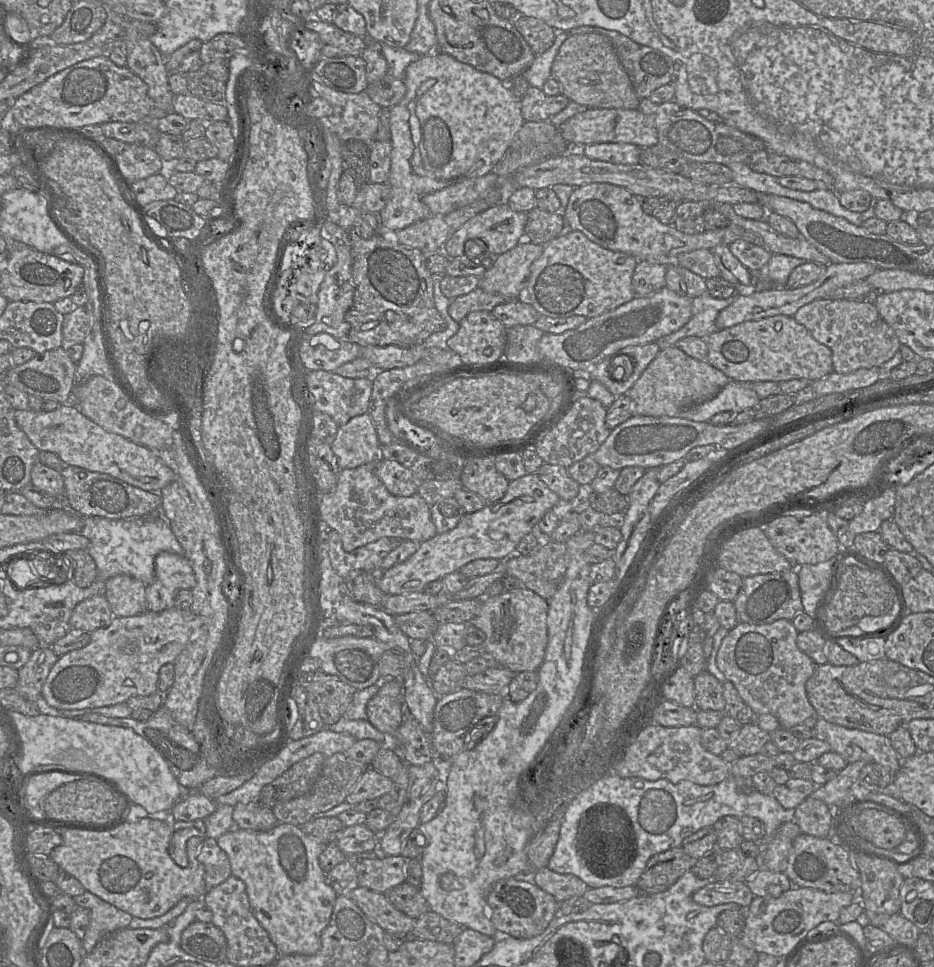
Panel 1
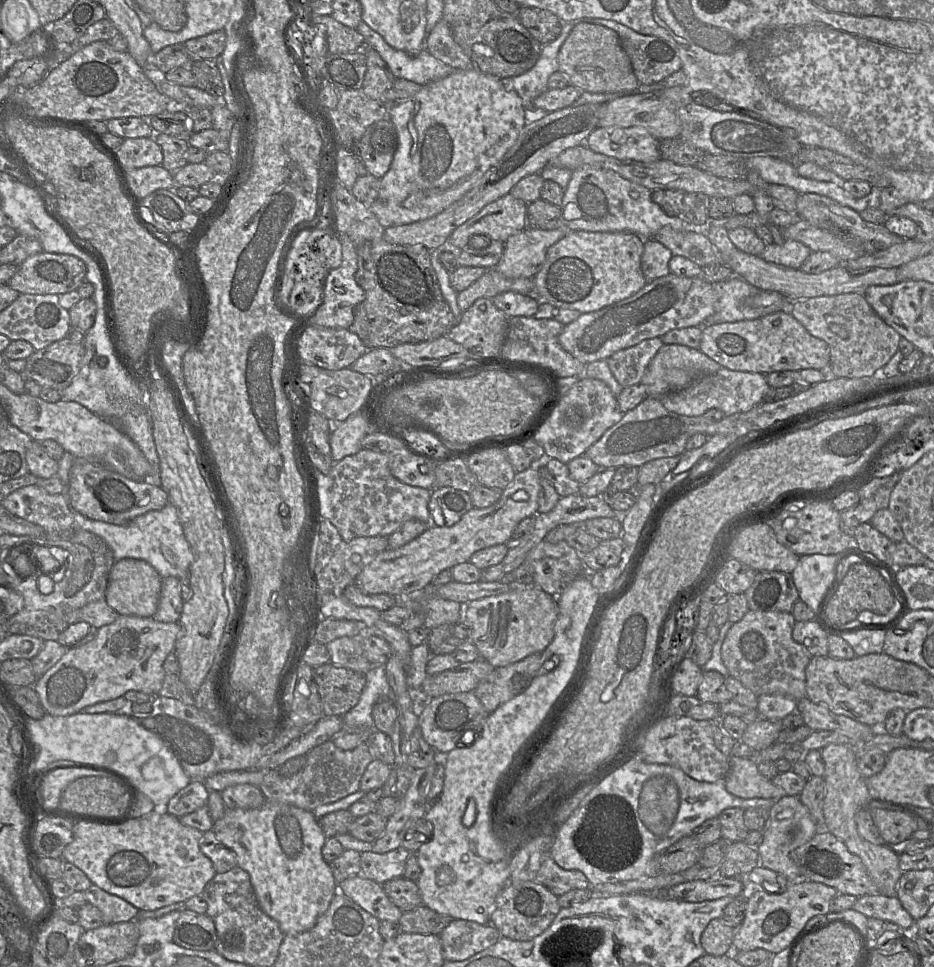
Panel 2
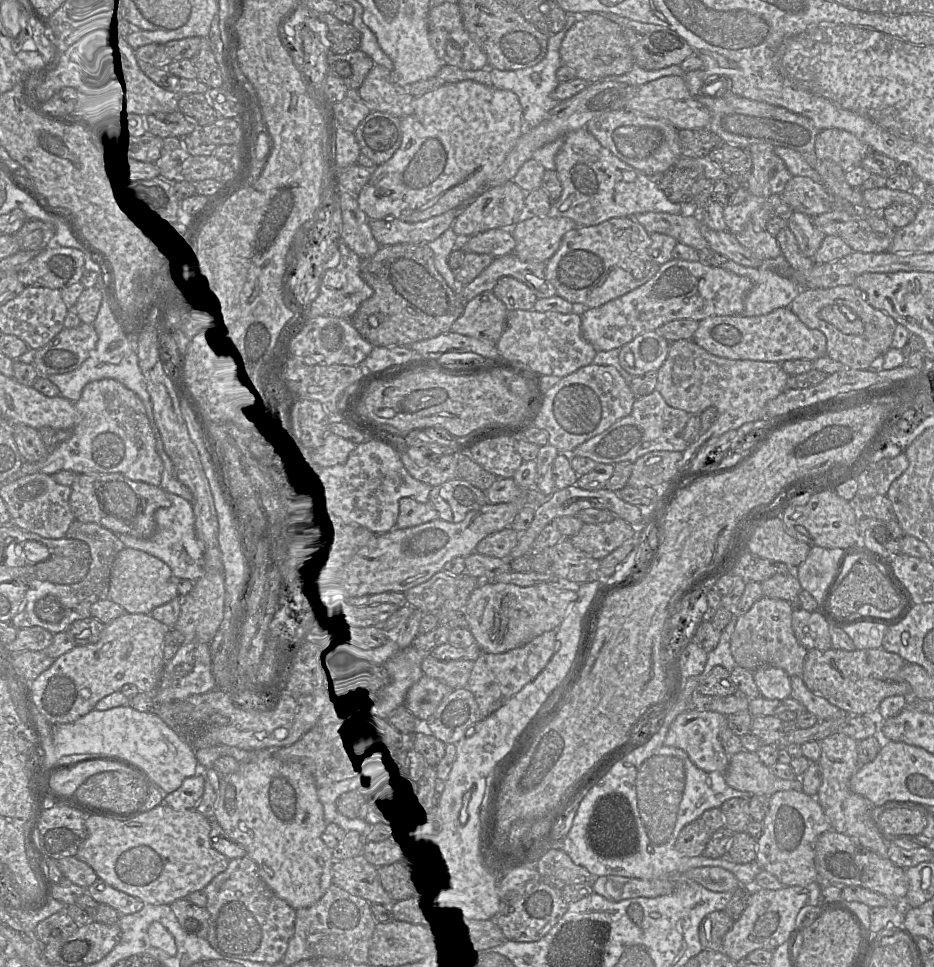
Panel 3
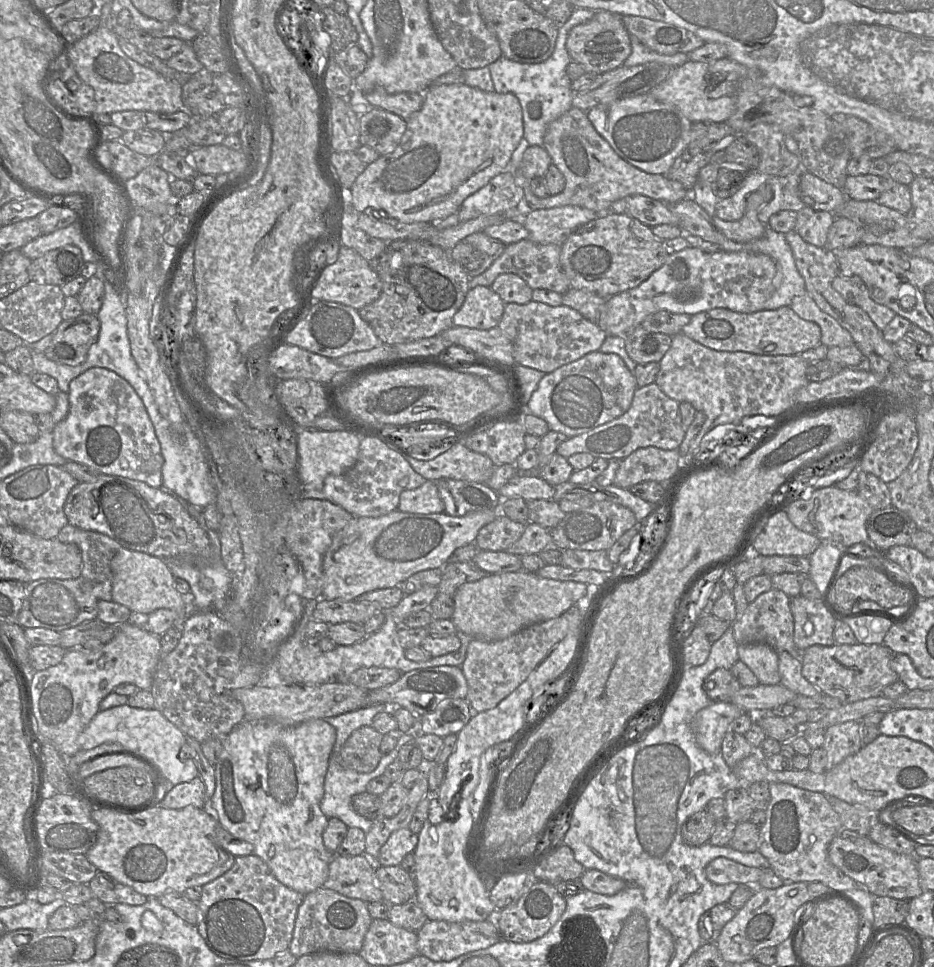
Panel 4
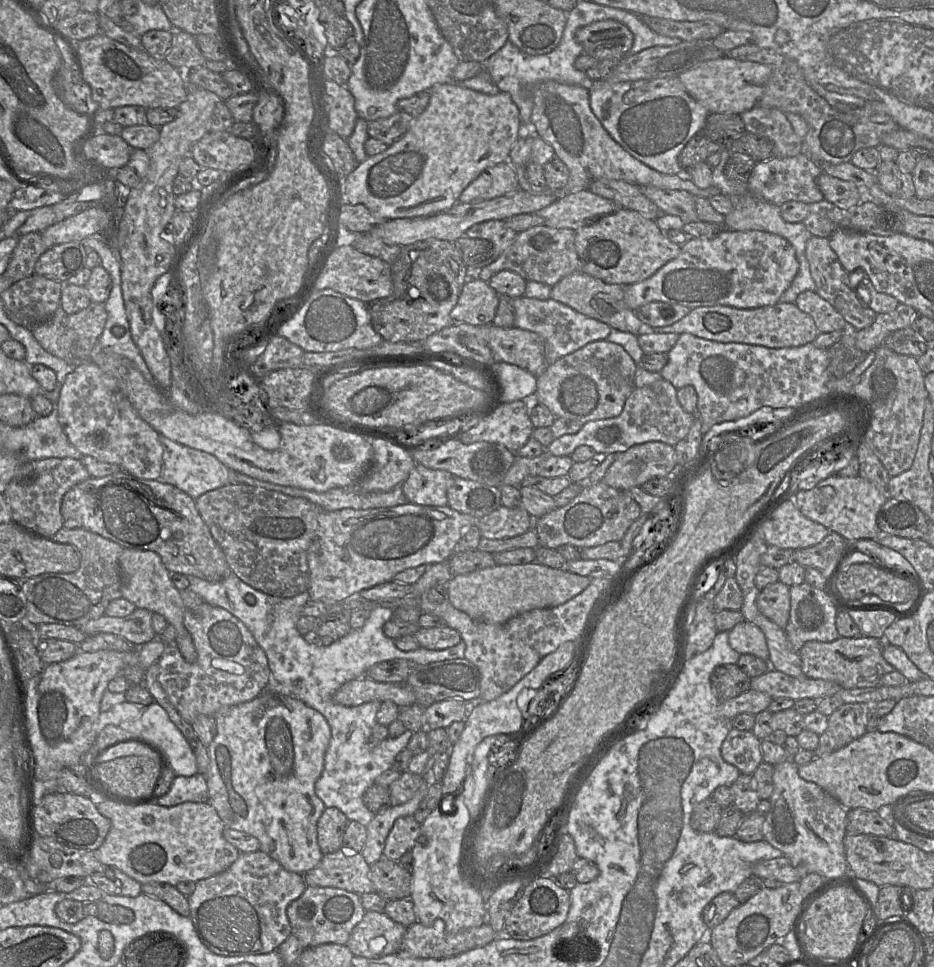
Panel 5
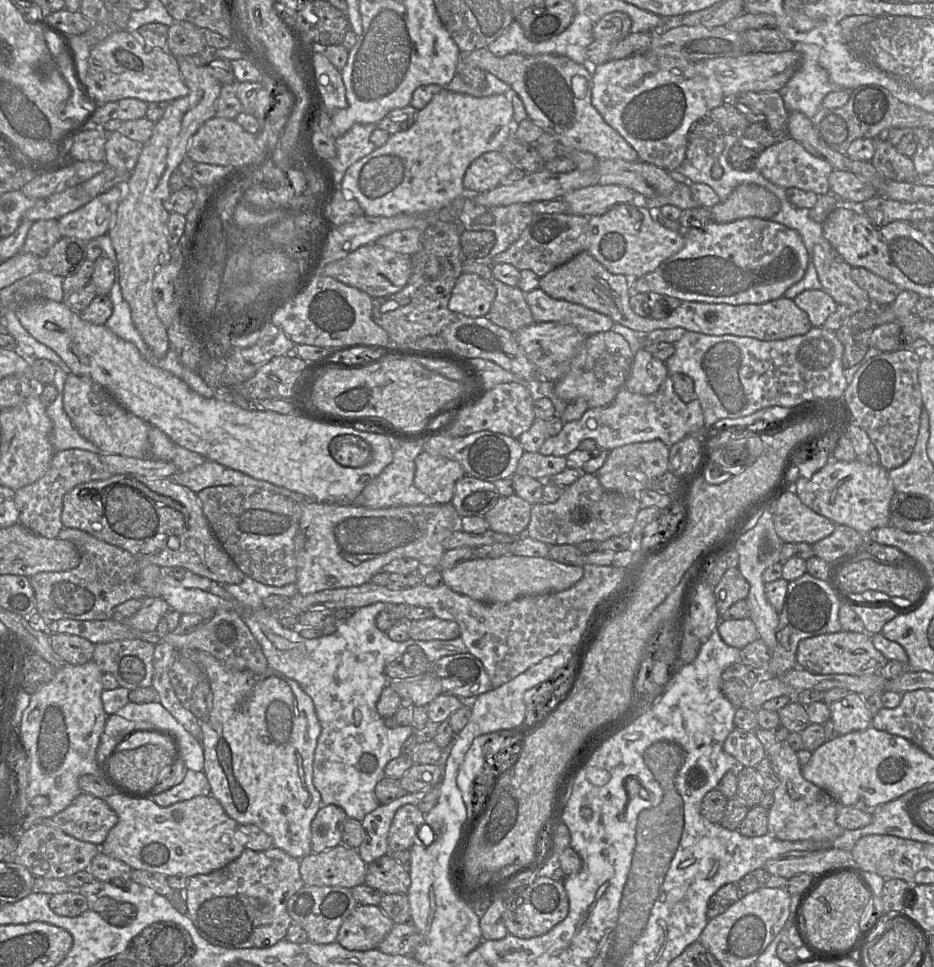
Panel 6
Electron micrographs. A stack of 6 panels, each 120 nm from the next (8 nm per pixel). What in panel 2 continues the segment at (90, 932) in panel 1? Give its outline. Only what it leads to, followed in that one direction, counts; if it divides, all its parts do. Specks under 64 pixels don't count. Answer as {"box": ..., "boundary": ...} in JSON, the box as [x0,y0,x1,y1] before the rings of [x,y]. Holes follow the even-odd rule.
{"box":[83,884,139,924],"boundary":[[[94,884],[83,893],[86,901],[101,911],[104,924],[135,920],[139,912],[139,909],[131,903]]]}

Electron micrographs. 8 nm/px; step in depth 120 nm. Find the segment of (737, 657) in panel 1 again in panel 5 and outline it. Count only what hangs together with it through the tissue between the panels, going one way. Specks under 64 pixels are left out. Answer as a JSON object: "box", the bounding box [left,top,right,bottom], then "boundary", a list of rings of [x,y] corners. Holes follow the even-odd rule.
{"box":[757,581,790,630],"boundary":[[[781,581],[767,585],[757,597],[759,611],[783,630],[790,617],[790,587]]]}

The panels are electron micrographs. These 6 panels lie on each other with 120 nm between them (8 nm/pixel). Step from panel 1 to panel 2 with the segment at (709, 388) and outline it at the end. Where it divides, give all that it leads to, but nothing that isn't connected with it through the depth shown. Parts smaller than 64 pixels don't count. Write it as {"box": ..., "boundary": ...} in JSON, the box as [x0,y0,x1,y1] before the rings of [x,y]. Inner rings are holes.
{"box":[640,344,722,398],"boundary":[[[663,344],[647,366],[640,383],[645,386],[647,397],[662,398],[664,395],[685,388],[702,375],[710,375],[722,366],[709,358],[700,349],[679,344]]]}

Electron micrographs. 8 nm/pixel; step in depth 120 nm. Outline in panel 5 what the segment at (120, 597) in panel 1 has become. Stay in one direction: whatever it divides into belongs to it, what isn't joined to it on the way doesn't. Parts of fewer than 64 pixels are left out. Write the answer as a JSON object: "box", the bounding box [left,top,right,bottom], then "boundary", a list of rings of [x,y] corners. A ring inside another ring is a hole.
{"box":[119,548,197,663],"boundary":[[[124,548],[119,558],[119,566],[122,598],[132,602],[137,608],[163,615],[168,624],[173,625],[176,630],[175,644],[181,654],[187,662],[194,663],[197,659],[197,651],[184,624],[184,614],[187,608],[183,603],[180,591],[171,580],[170,572],[164,566],[159,555],[152,551]]]}

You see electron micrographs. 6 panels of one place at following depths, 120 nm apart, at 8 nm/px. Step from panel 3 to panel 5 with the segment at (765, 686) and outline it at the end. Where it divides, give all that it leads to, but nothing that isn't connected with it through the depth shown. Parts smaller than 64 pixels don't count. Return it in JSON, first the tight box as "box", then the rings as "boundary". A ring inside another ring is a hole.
{"box":[729,621,769,661],"boundary":[[[749,621],[738,623],[729,631],[729,644],[740,654],[752,654],[769,661],[769,650],[763,631]]]}

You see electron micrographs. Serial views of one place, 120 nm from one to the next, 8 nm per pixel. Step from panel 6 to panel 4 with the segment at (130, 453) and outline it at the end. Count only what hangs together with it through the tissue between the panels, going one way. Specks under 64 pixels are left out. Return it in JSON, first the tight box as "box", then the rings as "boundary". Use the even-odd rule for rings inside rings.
{"box":[53,367,162,486],"boundary":[[[92,367],[70,382],[68,397],[68,414],[53,430],[57,454],[101,474],[162,486],[160,443],[141,398],[125,379],[109,369]]]}

